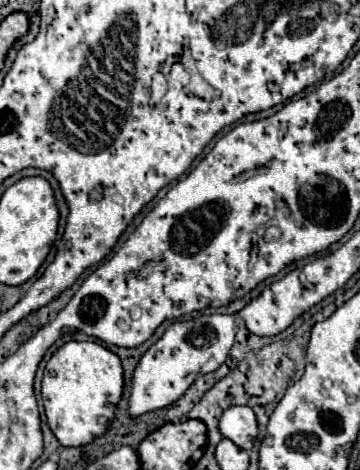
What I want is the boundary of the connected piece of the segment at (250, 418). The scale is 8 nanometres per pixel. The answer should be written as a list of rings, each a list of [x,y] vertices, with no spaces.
[[[230,406],[220,418],[220,432],[244,450],[252,450],[258,436],[256,414],[250,406]]]

